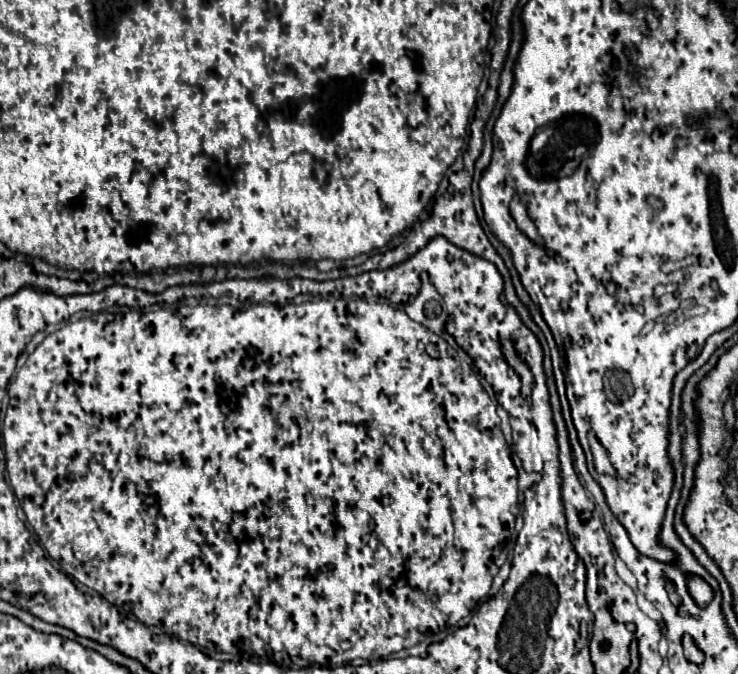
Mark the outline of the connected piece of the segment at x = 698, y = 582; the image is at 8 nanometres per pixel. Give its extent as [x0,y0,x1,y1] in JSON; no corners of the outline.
[686,575,714,607]

